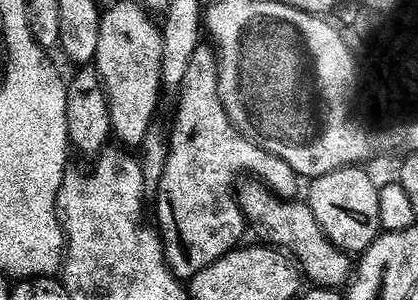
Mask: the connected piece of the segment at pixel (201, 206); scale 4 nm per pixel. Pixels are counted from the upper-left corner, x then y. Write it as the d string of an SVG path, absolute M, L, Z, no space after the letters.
M201 45L194 53L178 94L180 104L176 107L176 124L170 130L168 160L156 199L160 199L156 203L156 215L160 218L158 231L172 274L187 281L241 246L246 220L234 194L236 175L249 171L252 174L249 176L263 181L281 199L291 200L299 196L296 194L301 180L286 161L271 155L259 142L251 143L236 132L237 124L229 119L224 108L222 91L220 95L220 67L207 45Z

